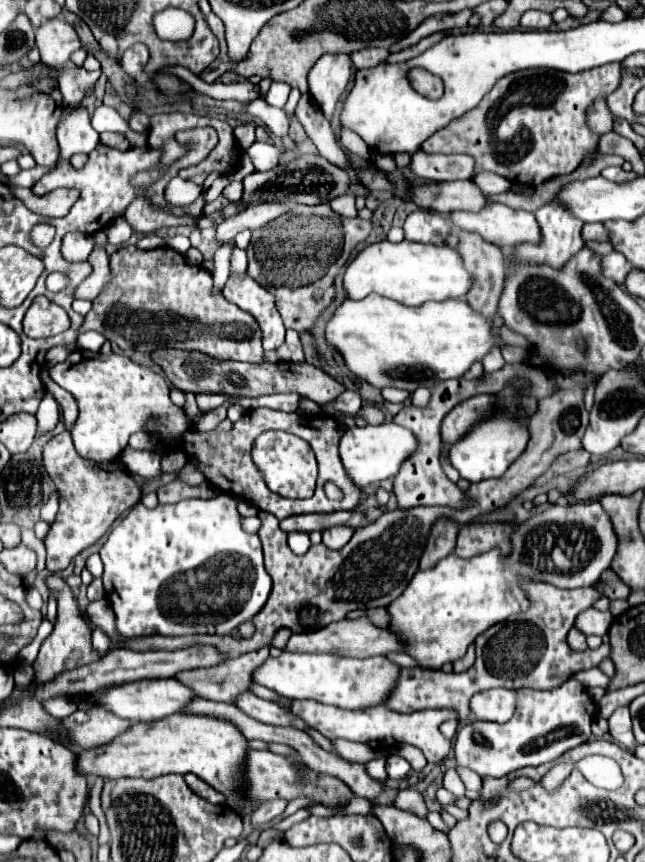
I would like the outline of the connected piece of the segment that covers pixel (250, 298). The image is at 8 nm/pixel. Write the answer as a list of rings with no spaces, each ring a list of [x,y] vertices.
[[[246,275],[244,279],[228,279],[222,295],[258,321],[262,329],[262,347],[266,351],[278,349],[284,343],[286,329],[274,307],[274,295],[270,295],[264,287],[258,287],[252,277]]]

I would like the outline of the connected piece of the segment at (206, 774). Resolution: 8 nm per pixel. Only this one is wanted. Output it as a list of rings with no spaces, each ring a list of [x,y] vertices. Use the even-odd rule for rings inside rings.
[[[170,715],[170,719],[158,719],[150,723],[132,723],[114,743],[106,747],[86,749],[76,755],[76,767],[80,775],[94,775],[102,779],[120,777],[144,777],[154,779],[170,773],[194,773],[214,789],[228,795],[228,803],[238,797],[242,783],[242,765],[246,755],[244,735],[228,721],[204,717],[204,715]]]

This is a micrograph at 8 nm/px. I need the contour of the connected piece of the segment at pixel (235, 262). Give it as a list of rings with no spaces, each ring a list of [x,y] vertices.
[[[234,247],[232,251],[232,257],[230,257],[230,277],[234,275],[246,275],[246,265],[248,265],[248,259],[246,259],[246,253],[238,247]]]

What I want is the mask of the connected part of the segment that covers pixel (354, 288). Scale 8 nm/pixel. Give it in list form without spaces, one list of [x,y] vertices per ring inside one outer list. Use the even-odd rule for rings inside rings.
[[[388,239],[366,245],[346,267],[344,291],[348,299],[364,299],[370,293],[400,301],[408,307],[418,307],[426,301],[462,299],[466,297],[472,277],[466,273],[462,257],[452,247],[434,247],[424,243],[400,241],[390,243]]]

